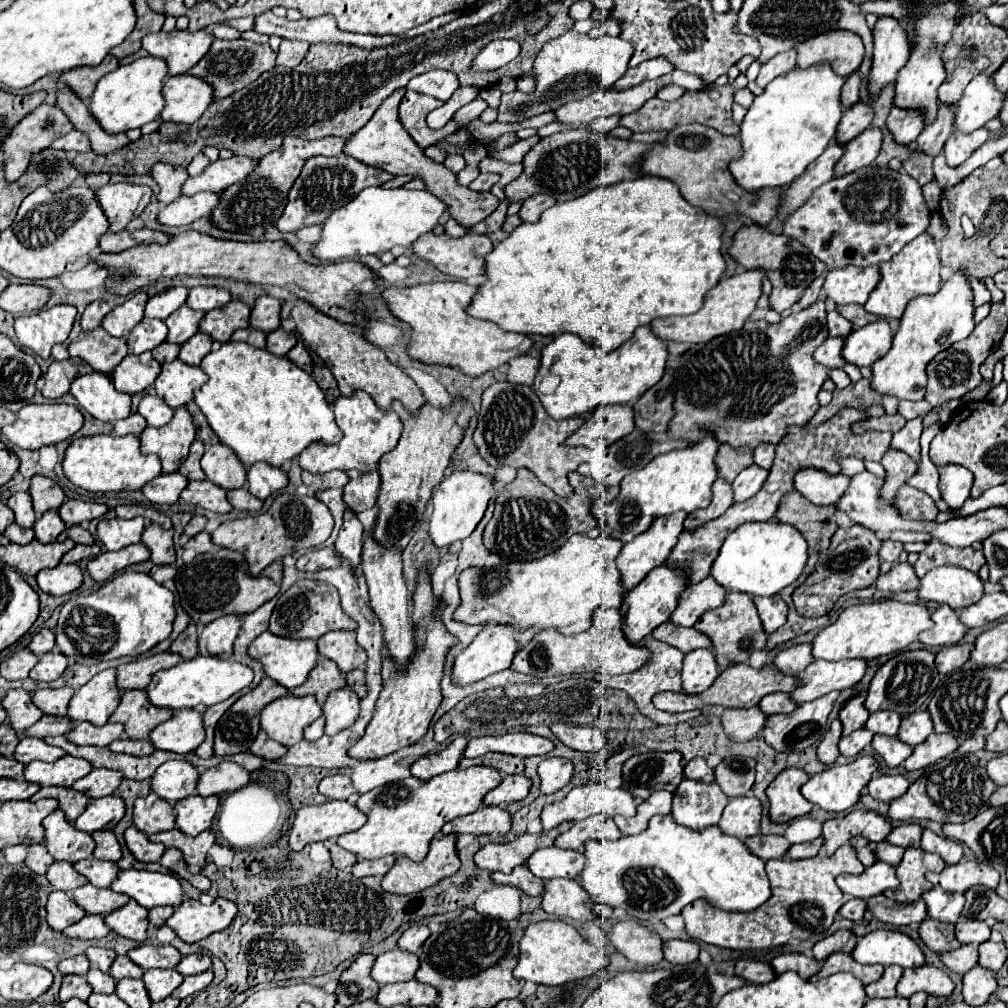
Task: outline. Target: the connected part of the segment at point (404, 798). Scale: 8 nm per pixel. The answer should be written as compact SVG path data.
M480 765L480 767L470 767L470 769L454 769L450 773L442 773L438 777L432 777L430 781L420 781L410 775L406 779L376 787L364 795L360 795L360 799L356 801L356 807L360 807L360 811L368 815L366 825L360 827L358 831L348 833L348 835L340 835L338 845L346 851L356 853L358 857L364 857L364 859L378 859L384 855L406 855L412 861L422 861L428 853L432 837L442 829L442 825L460 817L460 815L468 815L468 813L476 811L482 805L484 795L488 791L492 791L500 781L502 781L502 775L494 767Z

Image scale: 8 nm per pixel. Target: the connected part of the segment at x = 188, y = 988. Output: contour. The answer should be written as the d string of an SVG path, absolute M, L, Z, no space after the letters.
M208 969L208 971L200 973L200 975L190 975L190 977L184 977L182 985L180 985L180 987L178 987L172 995L174 995L174 997L178 997L178 999L186 999L188 995L194 995L194 993L198 993L198 991L206 989L206 987L212 983L212 979L214 979L212 969Z

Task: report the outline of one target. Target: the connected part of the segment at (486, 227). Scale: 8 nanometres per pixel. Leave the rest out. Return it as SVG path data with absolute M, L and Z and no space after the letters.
M505 198L494 213L489 215L484 221L470 227L468 233L489 234L501 229L507 216L508 207L509 201Z

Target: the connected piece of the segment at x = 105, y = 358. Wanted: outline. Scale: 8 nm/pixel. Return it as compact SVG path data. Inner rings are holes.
M98 327L84 339L70 343L68 353L70 357L80 357L82 361L90 363L94 371L110 373L128 355L128 345L126 339L112 337L102 327Z

